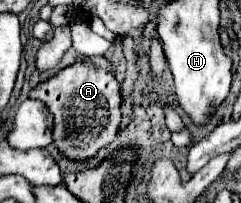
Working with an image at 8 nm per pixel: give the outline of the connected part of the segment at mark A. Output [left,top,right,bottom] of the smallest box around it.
[29,64,121,160]

